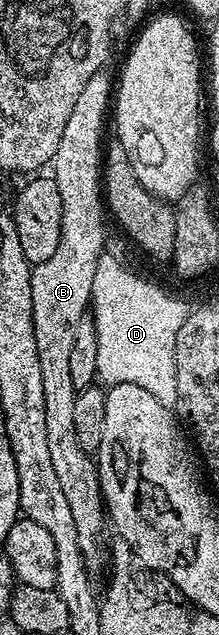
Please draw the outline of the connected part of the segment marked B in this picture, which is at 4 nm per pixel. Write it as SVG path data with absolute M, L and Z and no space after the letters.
M107 72L95 73L78 95L78 103L74 103L74 111L70 111L70 120L62 131L62 139L58 143L56 157L50 162L51 172L58 183L58 192L62 194L62 239L58 239L58 247L54 255L46 259L46 263L32 266L30 279L30 297L32 314L34 315L34 341L38 343L38 361L42 367L42 399L46 399L46 440L50 446L50 459L54 462L54 471L58 474L58 483L70 506L74 518L74 527L78 530L78 547L82 547L82 559L88 572L99 575L108 565L108 549L104 546L104 525L106 529L106 506L104 492L100 486L100 470L93 454L87 453L78 443L78 431L74 429L74 399L78 396L73 376L70 375L69 360L72 354L74 339L78 336L78 327L89 316L94 287L94 271L98 271L98 263L106 253L106 232L104 233L104 217L106 221L106 202L102 188L104 172L104 155L106 152L106 126L110 118L110 106L114 101L114 81L107 77Z

